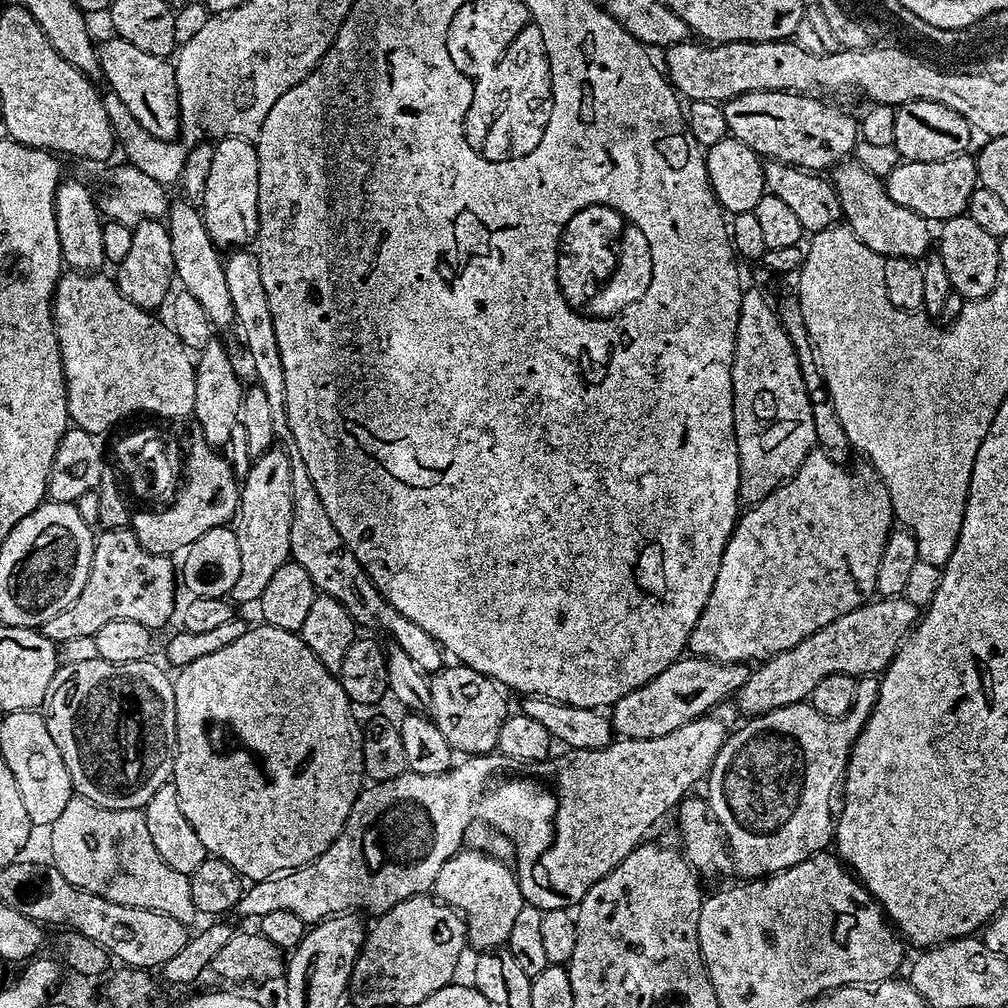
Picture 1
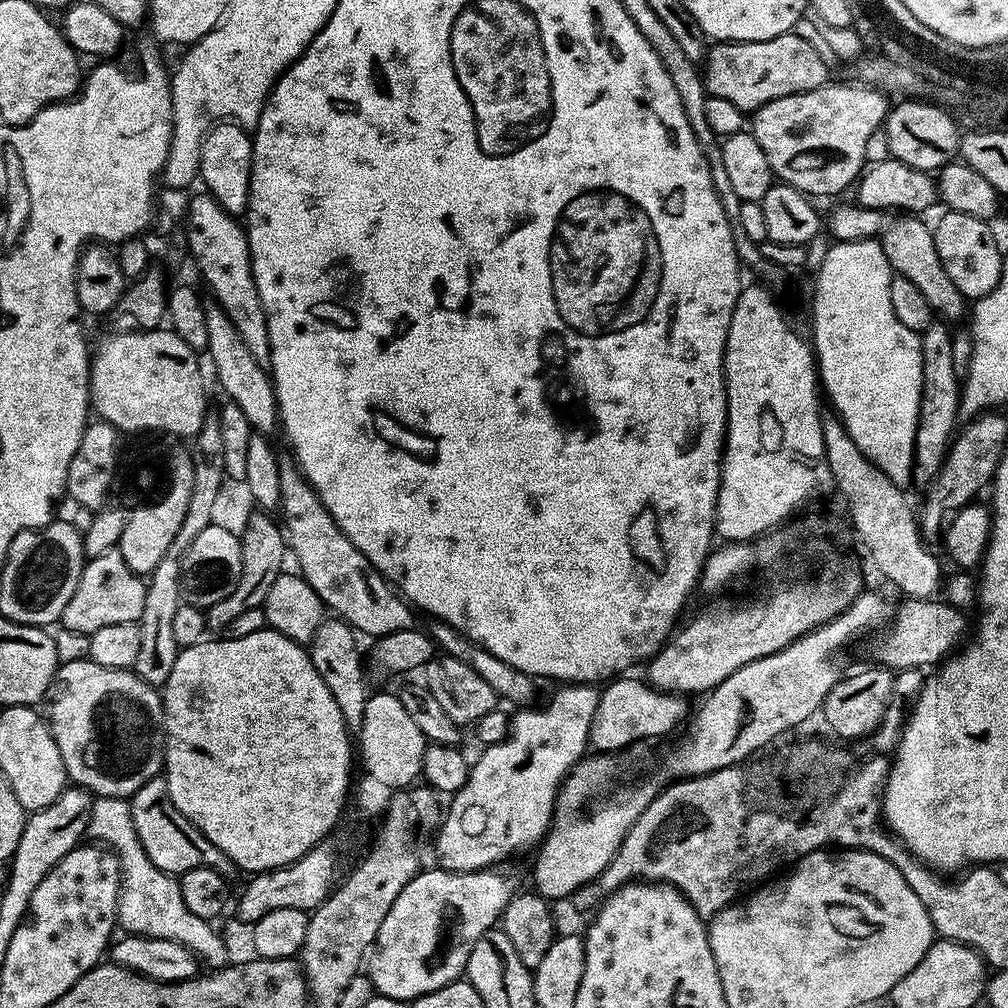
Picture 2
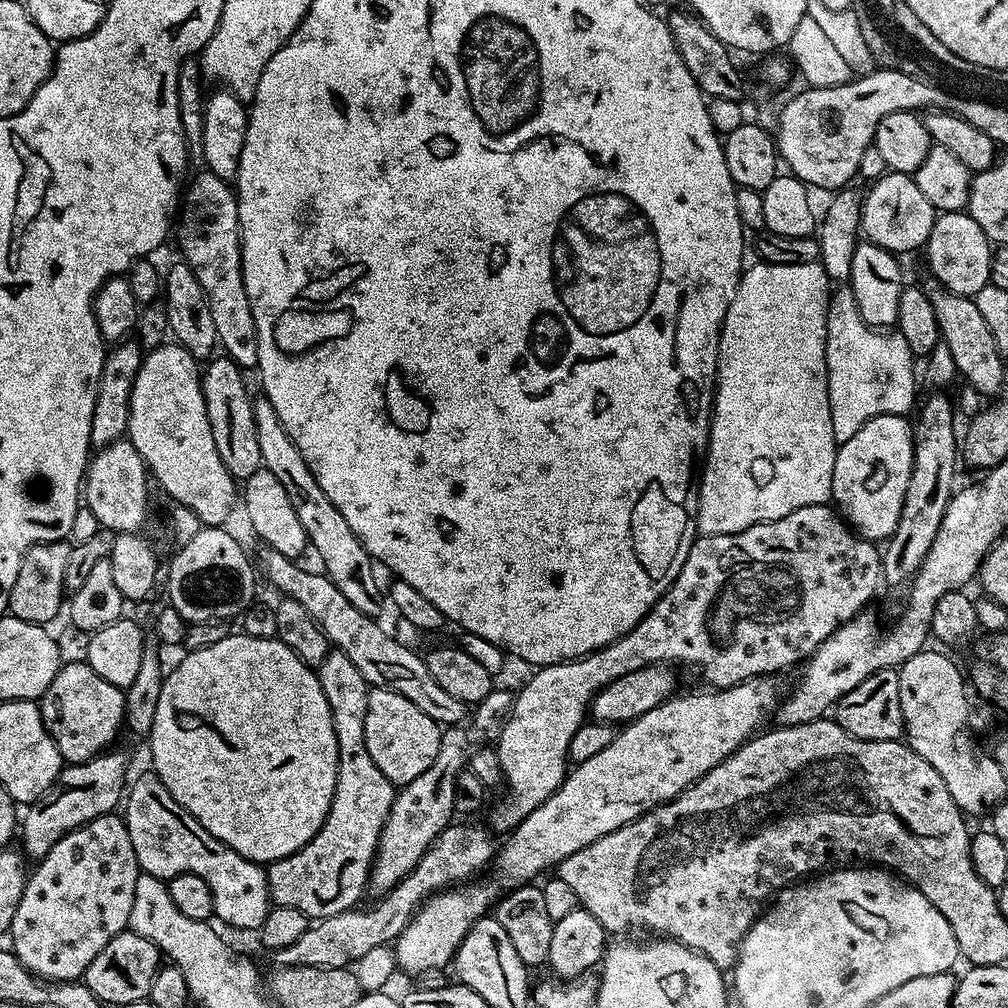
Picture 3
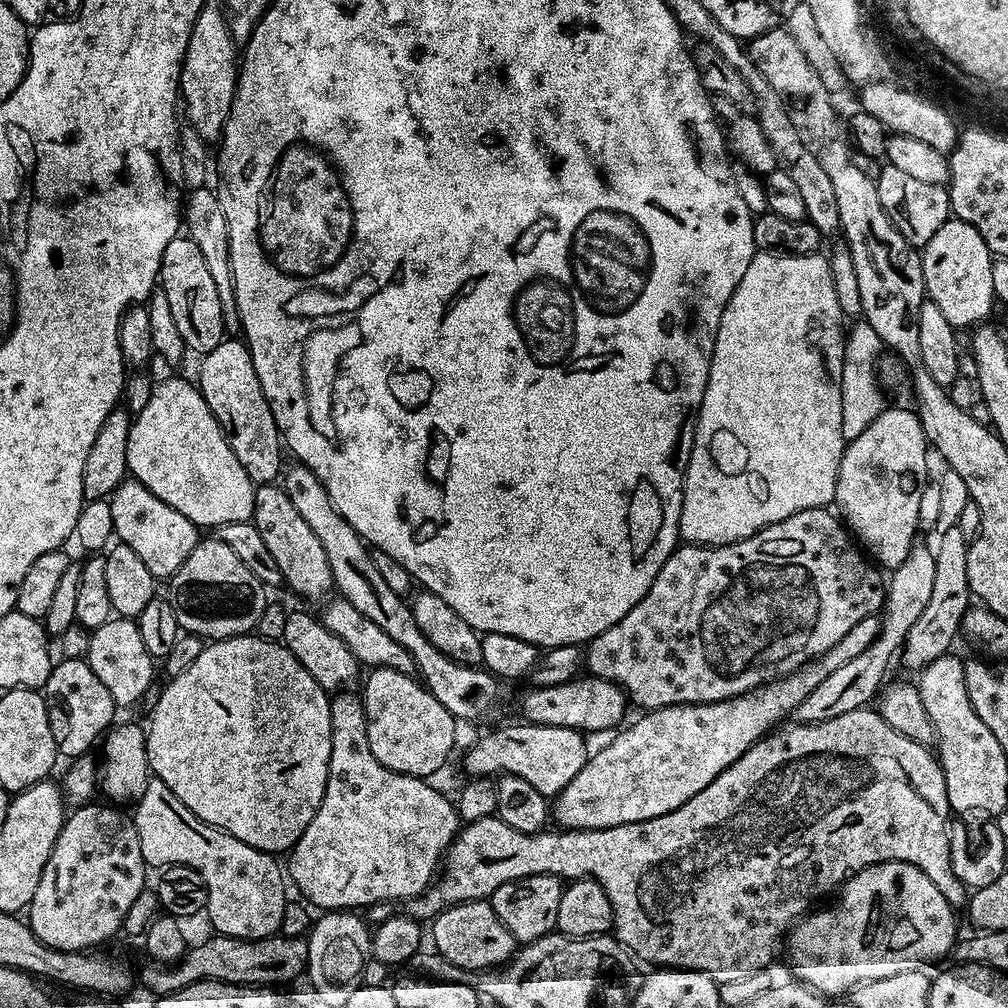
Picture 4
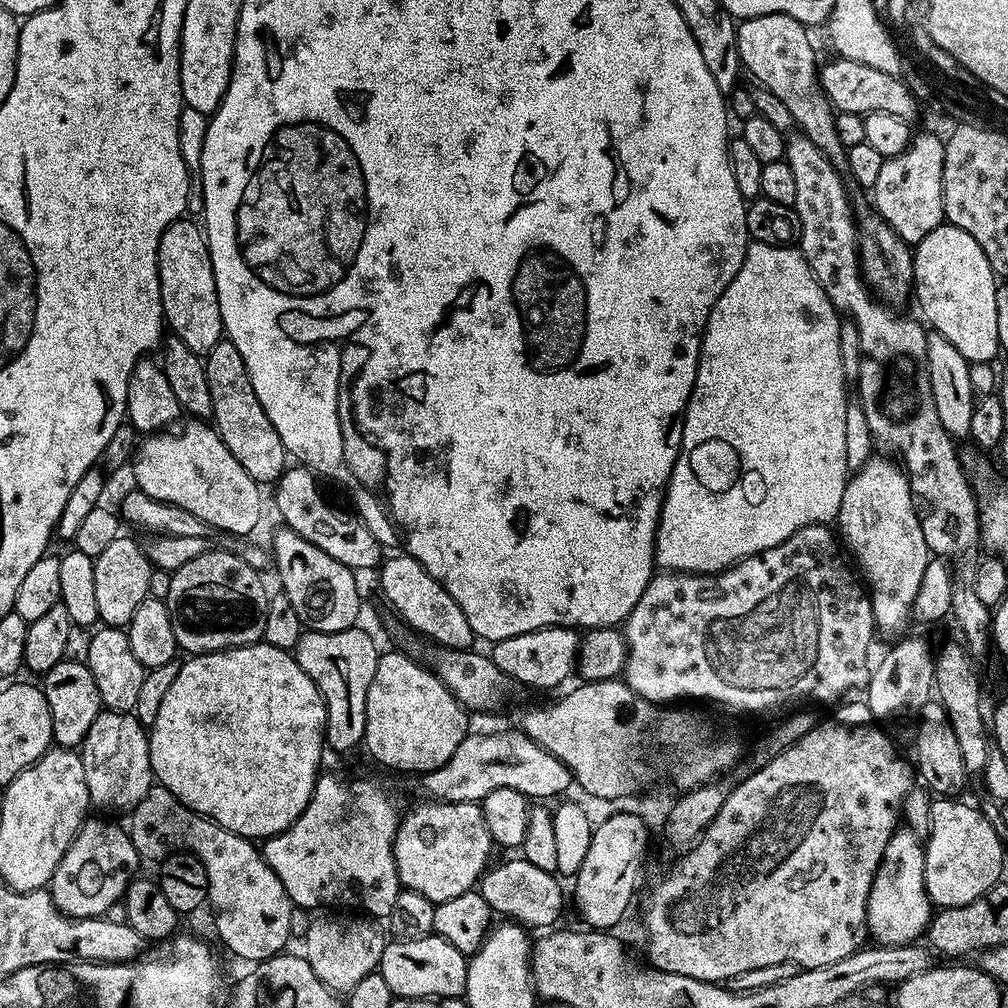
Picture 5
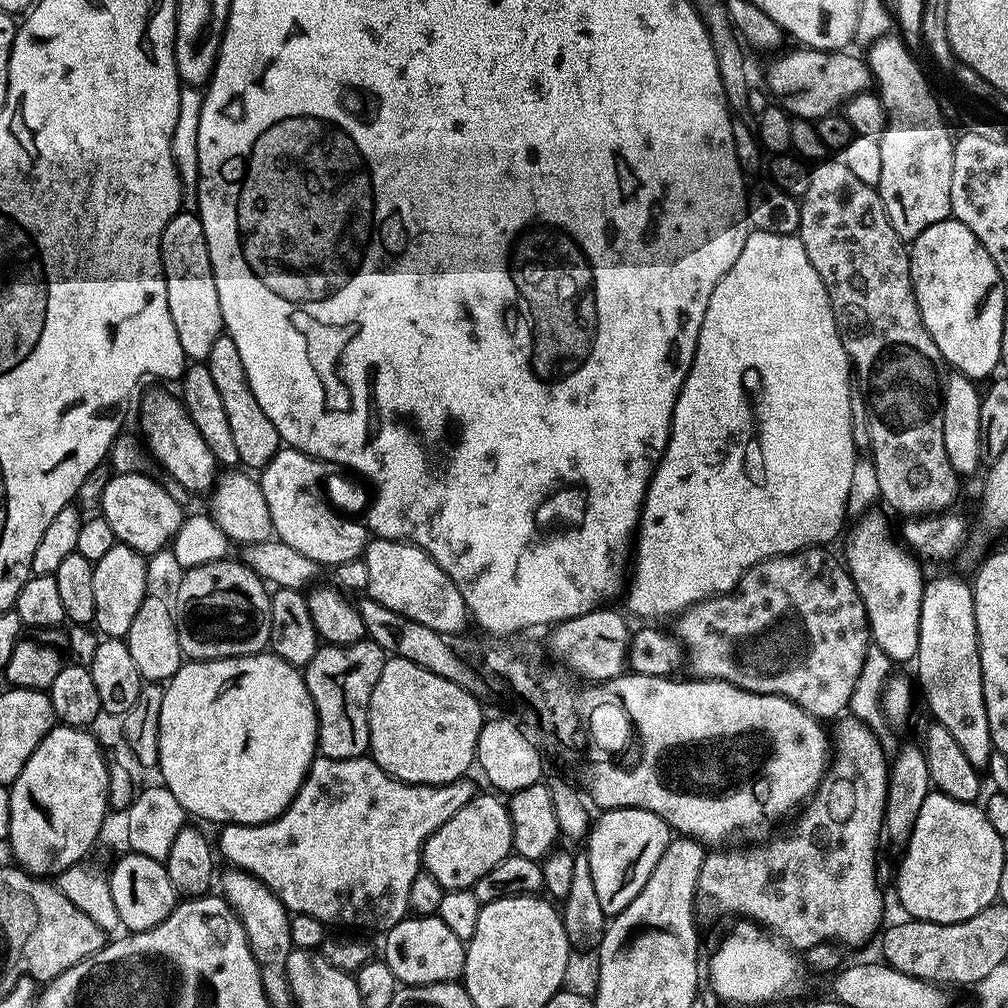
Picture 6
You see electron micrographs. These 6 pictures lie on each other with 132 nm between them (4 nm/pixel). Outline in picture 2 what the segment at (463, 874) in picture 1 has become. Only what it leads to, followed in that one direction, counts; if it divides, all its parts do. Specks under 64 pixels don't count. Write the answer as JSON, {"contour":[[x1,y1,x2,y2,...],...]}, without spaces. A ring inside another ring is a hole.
{"contour":[[565,683,548,701,545,702,544,708,541,706,528,706,520,712,517,716,513,715,510,720,510,731,505,736,502,742,497,744,487,745,483,749,477,760,469,767,468,781,466,786,462,786,462,790,458,790,451,797,452,805,447,805,446,811,443,813,440,821,440,827,435,833,436,839,436,860,435,863,439,867,444,868,447,872,483,872,491,869,493,866,500,866,507,856,512,856,515,852,520,852,523,848,528,848,539,845,543,841,546,833,551,829,554,823,554,813,556,811,556,798,560,790,560,785,568,779,568,774,571,772,575,764,579,764,584,759,586,753,589,751,590,745,588,742,588,731,590,730,590,722,594,718,594,710,598,710,598,698,600,697,601,689,591,684,569,684]]}

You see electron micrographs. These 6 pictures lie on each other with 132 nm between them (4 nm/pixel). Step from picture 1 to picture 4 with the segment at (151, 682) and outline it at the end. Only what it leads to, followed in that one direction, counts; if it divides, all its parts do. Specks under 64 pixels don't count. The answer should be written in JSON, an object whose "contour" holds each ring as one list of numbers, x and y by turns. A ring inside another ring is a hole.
{"contour":[[61,659,45,682,42,695,48,707,50,730,54,734,57,753,61,757,75,758,85,755,92,743,99,741,117,719,118,706,110,698,110,690,98,682,98,674,90,670,87,659]]}

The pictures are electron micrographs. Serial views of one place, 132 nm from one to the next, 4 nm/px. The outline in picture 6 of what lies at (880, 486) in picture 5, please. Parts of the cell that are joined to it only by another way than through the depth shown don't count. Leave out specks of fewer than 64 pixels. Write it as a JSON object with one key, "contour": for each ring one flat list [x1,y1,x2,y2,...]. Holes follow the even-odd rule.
{"contour":[[879,511,865,513,857,519,857,524,846,544,846,558,844,564,855,583,859,596,863,598,864,609,867,612,869,635,873,645,880,648,894,664,908,663,916,657,919,642,920,614,923,590,926,576,923,576,921,563,905,545,892,538,890,526,884,515]]}

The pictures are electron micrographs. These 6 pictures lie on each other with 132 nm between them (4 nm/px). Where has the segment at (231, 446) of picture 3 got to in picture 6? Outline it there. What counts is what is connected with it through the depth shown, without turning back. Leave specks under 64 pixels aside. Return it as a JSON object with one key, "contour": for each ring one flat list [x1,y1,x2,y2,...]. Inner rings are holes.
{"contour":[[221,334,218,342,214,342,213,348,210,349,206,363,210,375,214,378,214,387,222,397,222,406,226,409,226,418,230,422,230,435,234,437,234,447,238,449,240,464,248,470,262,470,268,465,270,458,274,458,274,454,280,451,282,441,274,422,270,422,270,418,266,418,266,410,262,410,262,406,258,406,258,398,254,398,254,390,250,390,250,382,246,378,246,370,242,366,242,357,238,354,238,346,234,346,234,342,228,335]]}

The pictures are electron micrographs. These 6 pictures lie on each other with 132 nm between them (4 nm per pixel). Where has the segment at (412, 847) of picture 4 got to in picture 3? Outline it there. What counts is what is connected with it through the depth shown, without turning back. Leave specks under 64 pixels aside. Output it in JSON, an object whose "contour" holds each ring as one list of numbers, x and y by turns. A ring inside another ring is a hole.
{"contour":[[330,650,318,669,322,694,326,694,326,702,330,706,330,714,334,722,334,738,338,738,338,774,334,798,330,802,330,810,326,814,326,822,294,855,276,860,267,865,268,895,275,907,290,906,294,910,302,910,302,914,313,921,324,920,327,916,342,914,346,910,357,907,361,903,360,895,365,895,368,887,368,872,372,868,372,859,376,856,378,838,382,834,382,826,390,814,390,806,394,802,397,789,374,766,374,758,370,758,370,750,366,750,366,706,370,685,358,666,346,658,346,654]]}

